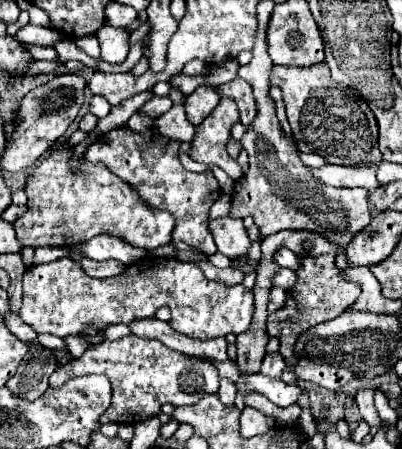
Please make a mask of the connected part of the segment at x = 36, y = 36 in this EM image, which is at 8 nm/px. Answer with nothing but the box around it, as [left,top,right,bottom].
[16,24,62,46]

